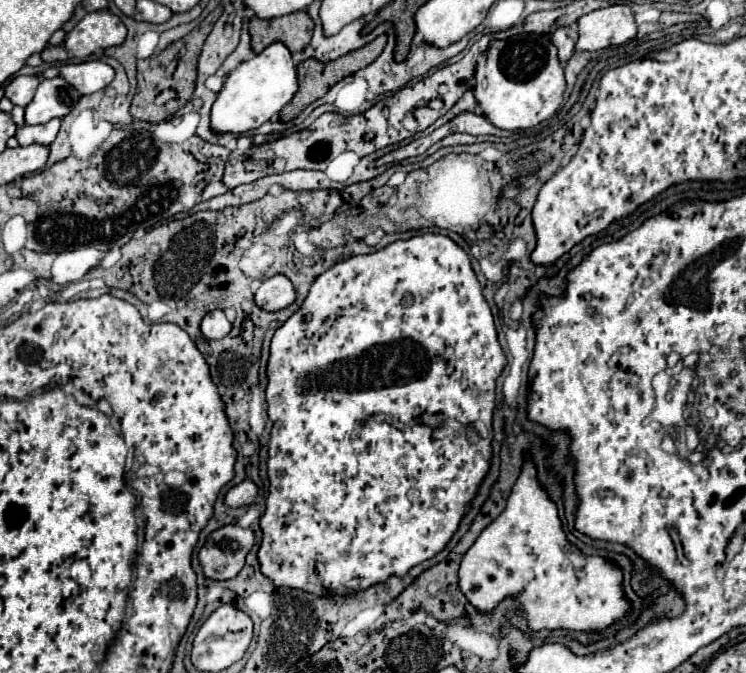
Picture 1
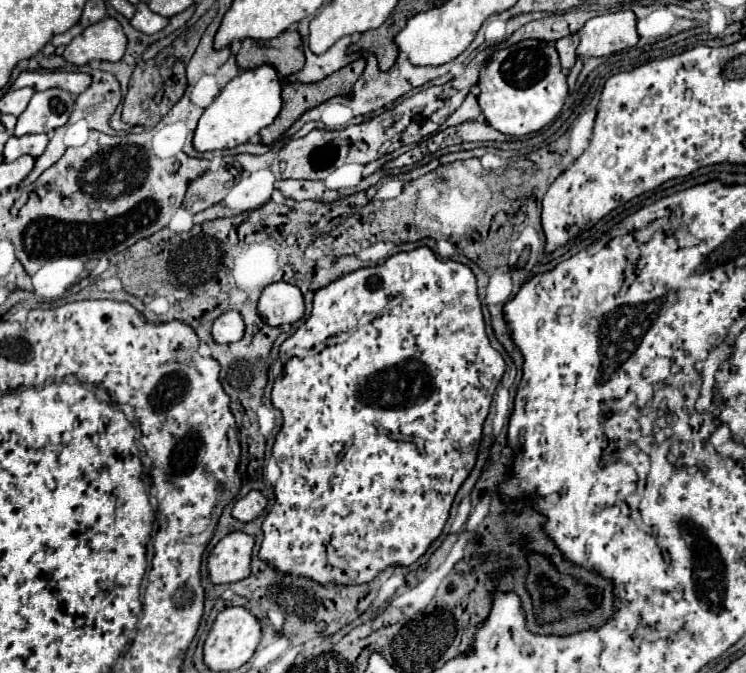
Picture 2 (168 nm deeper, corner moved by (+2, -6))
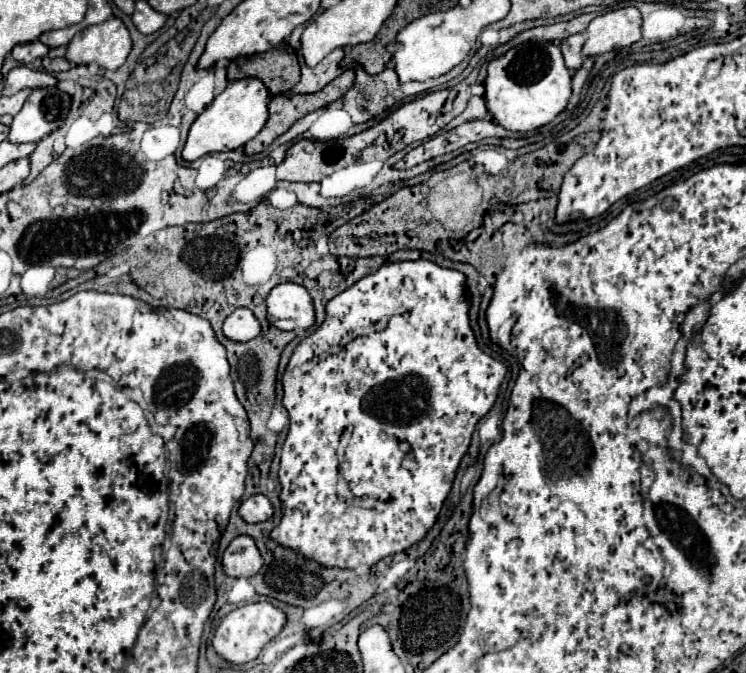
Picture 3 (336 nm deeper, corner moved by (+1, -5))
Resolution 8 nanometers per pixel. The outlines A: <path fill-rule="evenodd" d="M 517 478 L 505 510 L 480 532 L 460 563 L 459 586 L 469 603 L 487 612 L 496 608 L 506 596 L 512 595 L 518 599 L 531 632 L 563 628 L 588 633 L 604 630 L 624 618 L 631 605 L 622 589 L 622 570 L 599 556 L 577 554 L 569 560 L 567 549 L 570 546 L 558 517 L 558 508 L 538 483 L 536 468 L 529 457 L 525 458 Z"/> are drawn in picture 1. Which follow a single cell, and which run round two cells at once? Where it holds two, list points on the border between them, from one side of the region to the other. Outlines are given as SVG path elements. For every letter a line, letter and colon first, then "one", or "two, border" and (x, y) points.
A: one

